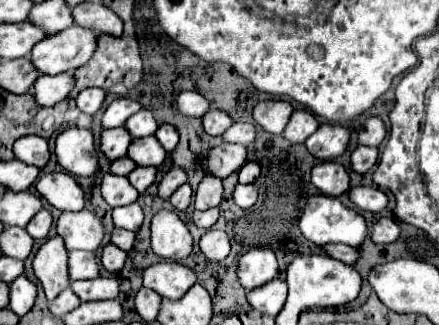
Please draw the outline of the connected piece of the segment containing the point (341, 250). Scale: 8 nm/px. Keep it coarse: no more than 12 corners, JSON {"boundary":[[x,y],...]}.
{"boundary":[[322,245],[332,259],[352,265],[358,251],[348,245]]}

